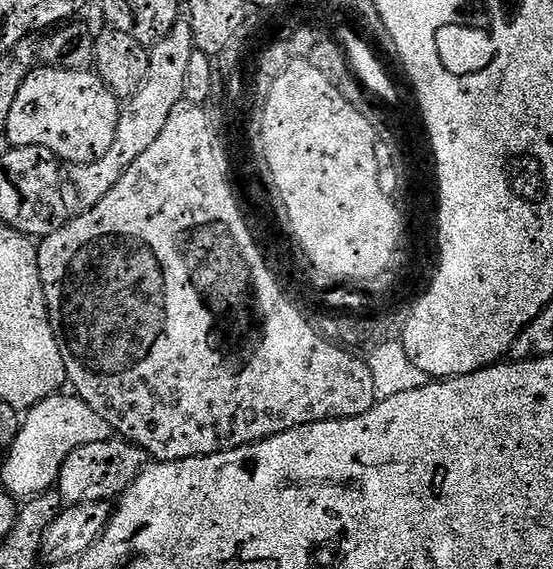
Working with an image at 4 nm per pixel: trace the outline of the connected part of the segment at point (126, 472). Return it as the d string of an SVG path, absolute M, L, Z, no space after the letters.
M110 437L103 443L83 445L72 451L67 461L63 461L56 486L62 500L69 505L87 501L113 501L133 484L146 463L147 456L136 443Z

